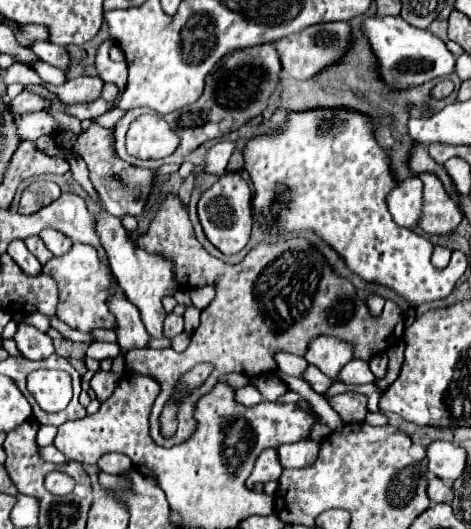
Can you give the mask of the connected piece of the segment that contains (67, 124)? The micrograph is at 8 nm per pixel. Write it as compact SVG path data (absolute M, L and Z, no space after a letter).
M51 109L46 111L54 117L61 130L70 130L76 136L81 134L81 121L79 119L61 112L54 112Z

